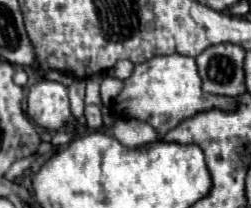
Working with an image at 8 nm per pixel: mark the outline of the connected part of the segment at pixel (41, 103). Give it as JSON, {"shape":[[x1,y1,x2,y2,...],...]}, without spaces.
{"shape":[[51,80,33,84,27,94,27,116,47,130,59,130,71,116,67,88]]}

